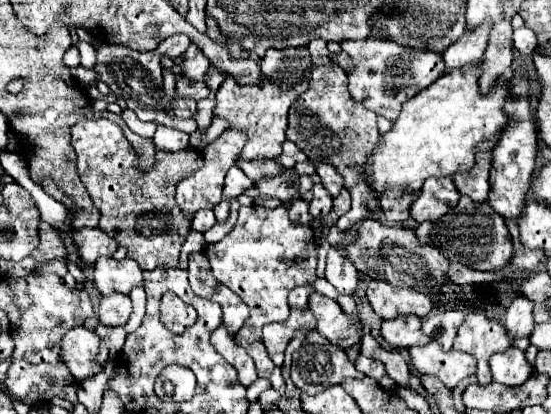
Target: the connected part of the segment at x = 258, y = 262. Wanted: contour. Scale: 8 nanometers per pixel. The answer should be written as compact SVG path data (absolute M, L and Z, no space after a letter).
M249 205L239 209L235 227L219 243L205 247L215 279L235 291L251 309L249 319L235 335L237 343L255 359L257 375L265 377L279 393L285 393L285 381L281 369L271 363L265 345L261 343L261 329L263 325L283 321L283 317L289 315L291 309L287 295L293 287L317 279L317 251L311 247L315 239L317 237L309 225L295 225L289 221L287 207L281 205L277 209L267 209L263 205Z

